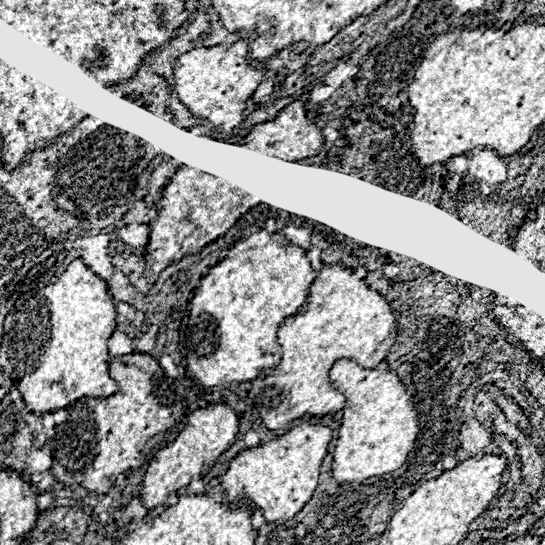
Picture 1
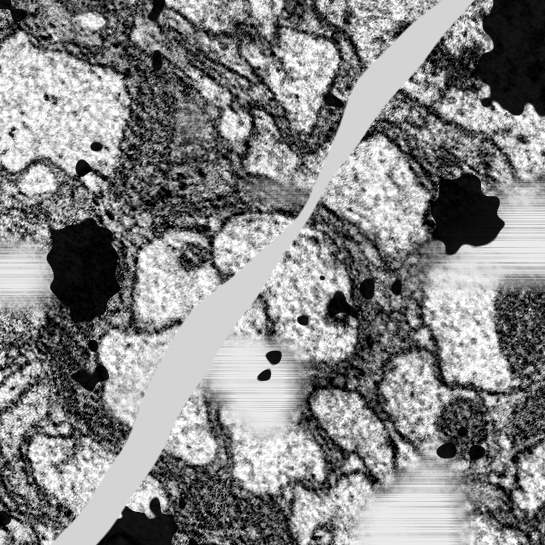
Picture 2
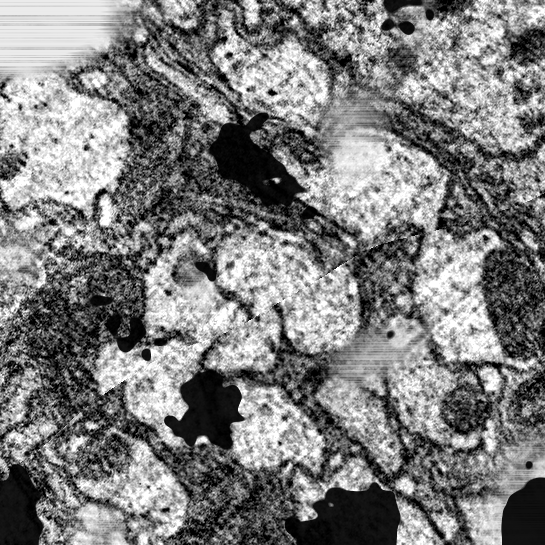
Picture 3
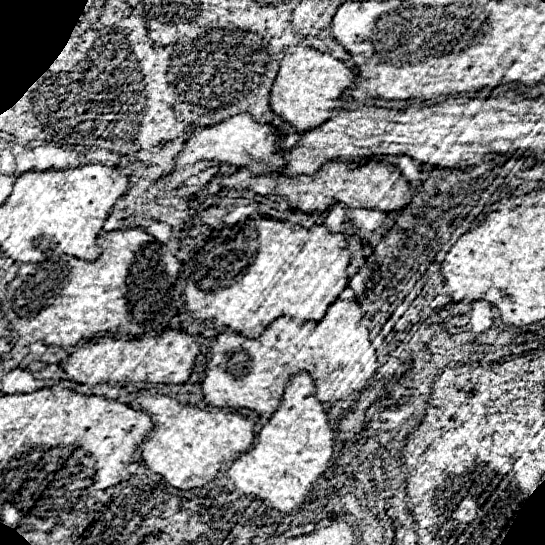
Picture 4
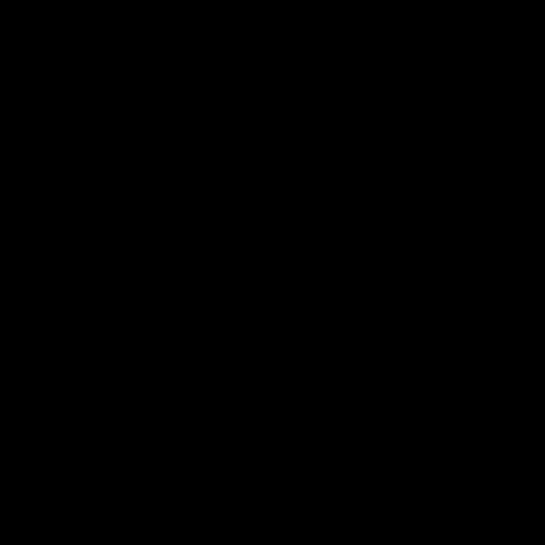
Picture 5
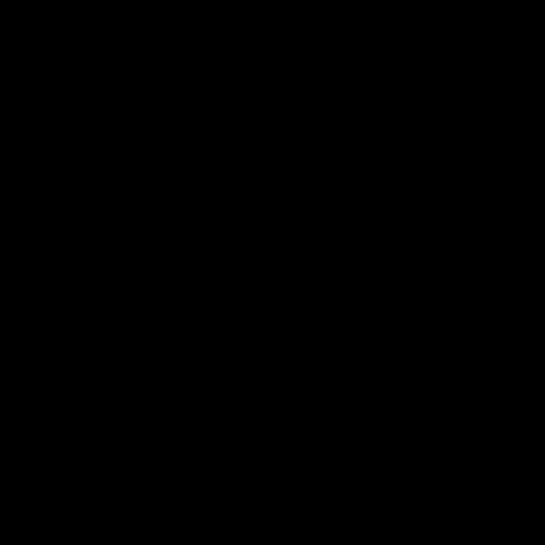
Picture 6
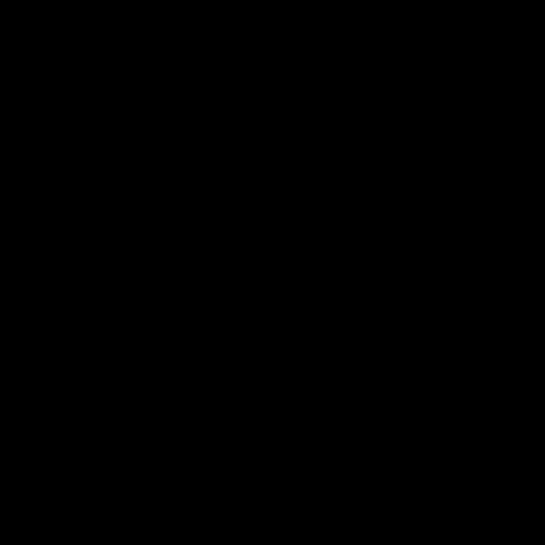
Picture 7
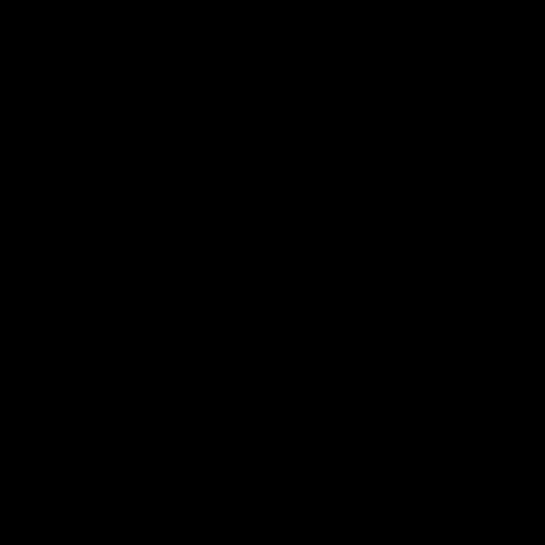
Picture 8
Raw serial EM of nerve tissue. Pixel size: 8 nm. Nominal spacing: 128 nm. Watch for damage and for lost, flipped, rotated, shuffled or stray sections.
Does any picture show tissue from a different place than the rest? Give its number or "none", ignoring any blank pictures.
none

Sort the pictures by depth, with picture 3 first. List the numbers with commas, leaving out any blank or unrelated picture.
3, 2, 1, 4

